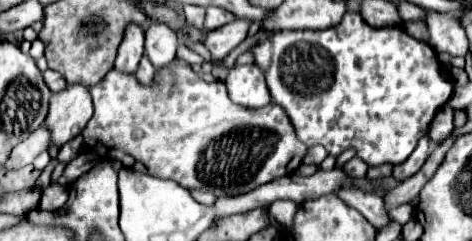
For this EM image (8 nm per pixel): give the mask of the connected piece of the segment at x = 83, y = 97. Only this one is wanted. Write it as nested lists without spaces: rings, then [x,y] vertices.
[[[83,83],[67,85],[49,101],[49,115],[45,119],[51,127],[51,145],[63,145],[83,131],[93,117],[93,99],[89,87]]]

